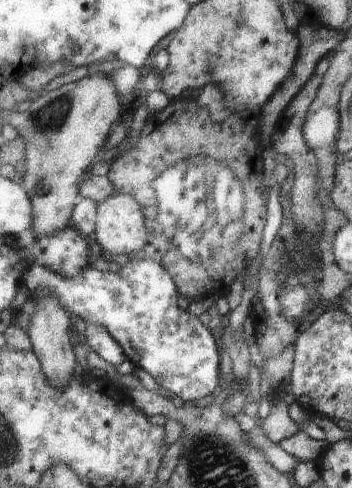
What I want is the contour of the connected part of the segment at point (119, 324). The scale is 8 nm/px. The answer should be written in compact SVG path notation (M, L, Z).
M129 261L116 273L85 268L72 279L35 265L22 278L33 295L36 291L51 295L81 326L96 323L106 327L136 369L146 370L168 395L193 404L218 386L216 342L197 316L178 308L175 281L157 261Z

